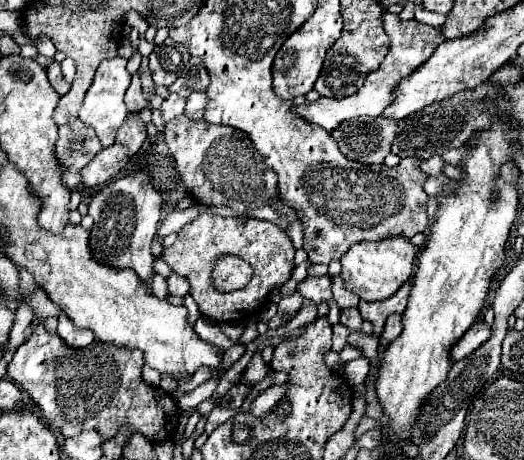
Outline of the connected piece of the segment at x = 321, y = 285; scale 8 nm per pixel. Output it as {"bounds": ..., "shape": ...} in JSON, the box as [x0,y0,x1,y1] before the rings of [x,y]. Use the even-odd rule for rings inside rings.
{"bounds":[297,276,339,324],"shape":[[[317,276],[317,278],[305,278],[303,282],[299,282],[297,290],[301,292],[303,298],[319,304],[319,302],[327,302],[331,312],[329,312],[329,320],[335,324],[337,316],[339,316],[339,306],[333,300],[331,294],[331,278],[329,276]]]}

